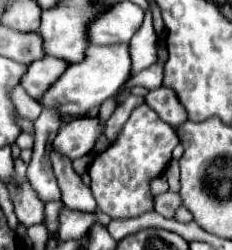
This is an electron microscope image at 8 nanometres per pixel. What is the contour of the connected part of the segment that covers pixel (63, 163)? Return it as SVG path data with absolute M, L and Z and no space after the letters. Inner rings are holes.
M49 149L49 159L55 171L55 177L59 181L59 189L63 193L63 203L69 209L77 209L77 211L89 211L95 213L97 211L97 203L91 195L91 189L81 181L81 177L75 173L71 159L61 155L55 149Z

